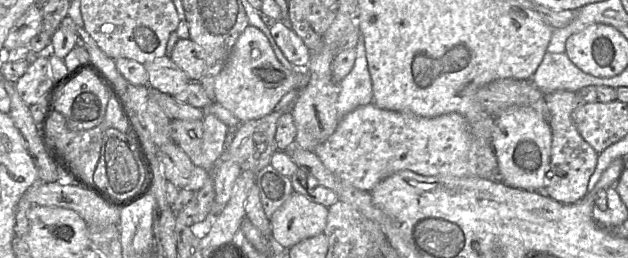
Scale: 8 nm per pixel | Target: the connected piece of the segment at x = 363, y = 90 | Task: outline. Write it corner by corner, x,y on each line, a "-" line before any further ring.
361,33
355,49
354,66
340,82
340,92
336,103
339,122
356,108
373,102
372,80
368,69
365,41

